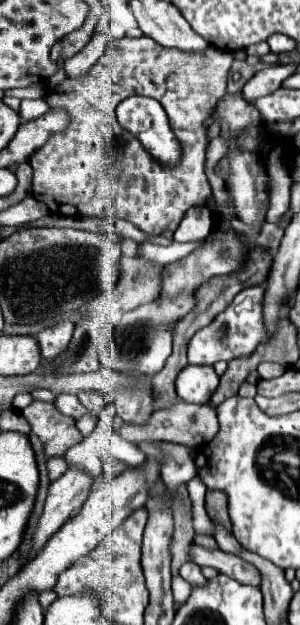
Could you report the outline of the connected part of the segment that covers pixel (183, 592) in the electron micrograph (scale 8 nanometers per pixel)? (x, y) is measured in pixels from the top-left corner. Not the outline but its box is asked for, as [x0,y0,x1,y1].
[173,574,191,606]

